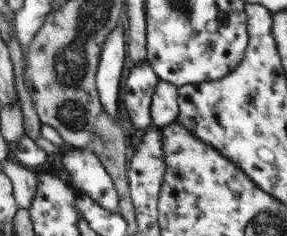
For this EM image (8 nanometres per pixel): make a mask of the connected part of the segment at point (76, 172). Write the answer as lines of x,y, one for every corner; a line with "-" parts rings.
71,147
67,151
61,150
60,155
78,194
90,196
108,210
120,211
120,194
93,147

